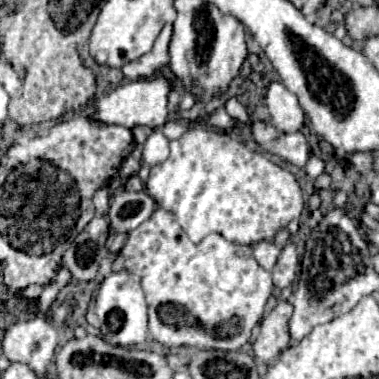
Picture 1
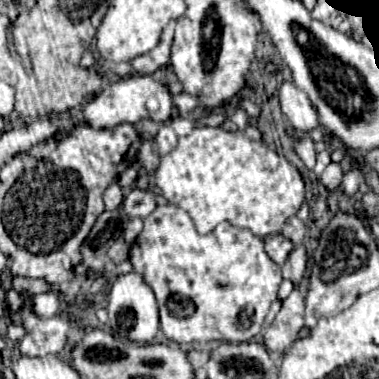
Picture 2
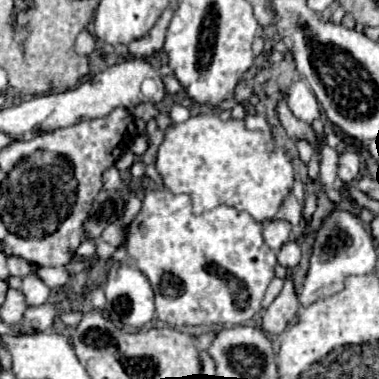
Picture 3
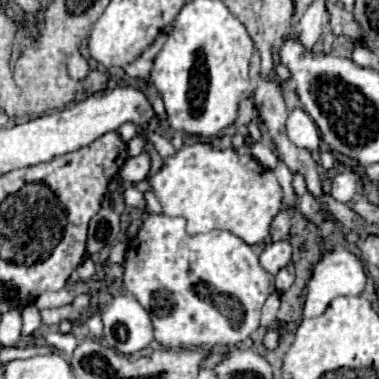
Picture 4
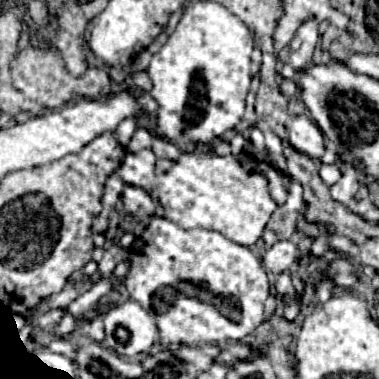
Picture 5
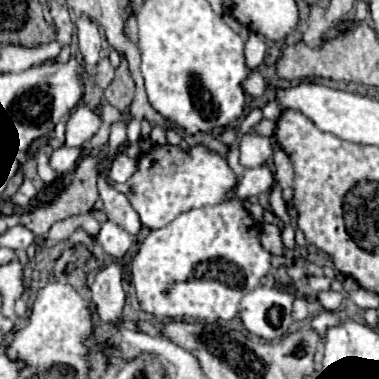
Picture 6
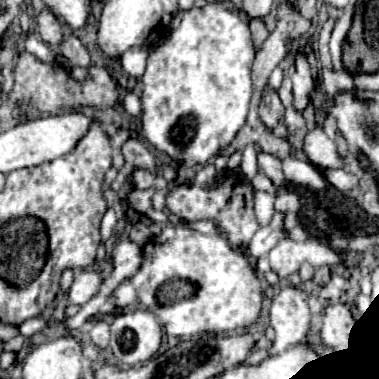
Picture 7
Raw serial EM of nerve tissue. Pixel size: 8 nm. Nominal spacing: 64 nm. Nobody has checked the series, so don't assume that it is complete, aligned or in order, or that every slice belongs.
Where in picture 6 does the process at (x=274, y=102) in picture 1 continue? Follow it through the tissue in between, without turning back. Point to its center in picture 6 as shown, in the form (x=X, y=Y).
(x=84, y=121)

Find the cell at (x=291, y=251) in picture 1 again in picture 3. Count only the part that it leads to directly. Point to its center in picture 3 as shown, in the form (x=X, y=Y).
(x=290, y=256)

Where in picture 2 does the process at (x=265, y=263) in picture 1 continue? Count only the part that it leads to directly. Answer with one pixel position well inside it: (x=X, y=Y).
(x=279, y=248)

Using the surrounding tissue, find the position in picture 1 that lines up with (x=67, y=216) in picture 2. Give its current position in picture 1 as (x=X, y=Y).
(x=58, y=221)

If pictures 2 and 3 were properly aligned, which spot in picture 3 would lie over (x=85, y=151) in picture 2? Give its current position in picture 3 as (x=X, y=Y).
(x=81, y=133)

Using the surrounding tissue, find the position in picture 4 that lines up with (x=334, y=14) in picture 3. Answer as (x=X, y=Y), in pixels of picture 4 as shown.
(x=328, y=36)

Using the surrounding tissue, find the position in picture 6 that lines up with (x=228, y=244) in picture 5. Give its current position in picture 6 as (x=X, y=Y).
(x=168, y=226)

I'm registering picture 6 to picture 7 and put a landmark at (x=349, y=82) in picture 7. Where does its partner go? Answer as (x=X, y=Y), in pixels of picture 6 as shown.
(x=42, y=67)

